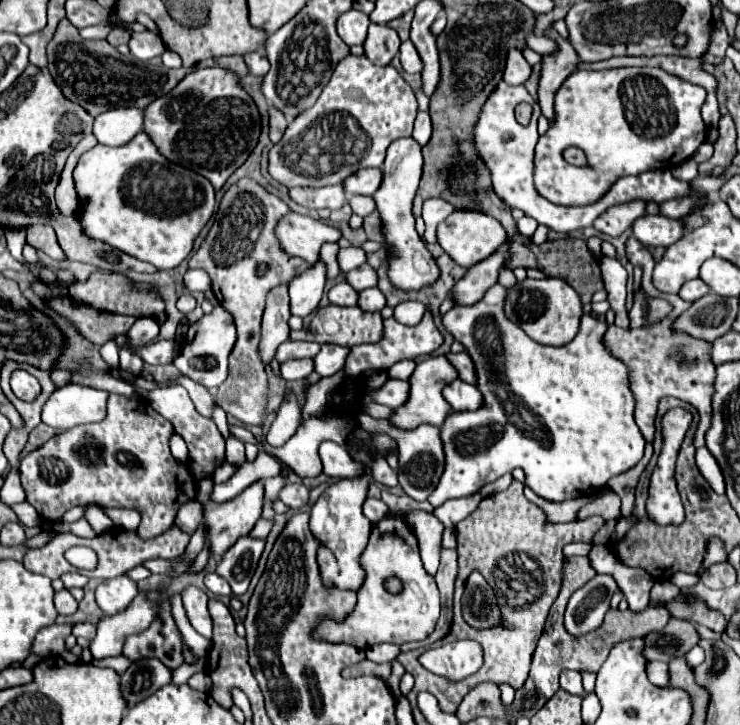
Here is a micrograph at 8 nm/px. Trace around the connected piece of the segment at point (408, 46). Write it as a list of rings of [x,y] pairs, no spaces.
[[[410,39],[404,41],[400,47],[400,63],[406,73],[420,73],[422,71],[422,59]]]

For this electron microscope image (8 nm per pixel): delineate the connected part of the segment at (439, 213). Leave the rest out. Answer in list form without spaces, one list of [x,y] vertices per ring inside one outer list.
[[[428,199],[428,203],[422,207],[422,219],[426,223],[424,241],[436,243],[436,227],[440,221],[444,221],[452,213],[452,205],[444,199]]]

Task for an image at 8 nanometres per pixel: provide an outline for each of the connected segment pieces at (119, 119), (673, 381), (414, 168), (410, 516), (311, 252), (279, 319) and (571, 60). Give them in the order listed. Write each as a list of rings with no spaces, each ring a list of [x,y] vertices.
[[[118,107],[106,111],[94,121],[94,135],[102,145],[126,145],[136,133],[142,131],[144,109]]]
[[[666,317],[654,327],[626,333],[618,333],[616,327],[608,327],[604,335],[606,347],[612,351],[612,355],[618,355],[630,367],[630,383],[636,397],[636,423],[648,443],[654,441],[654,419],[658,401],[662,397],[678,397],[686,403],[692,403],[698,409],[700,419],[704,419],[704,427],[710,427],[712,419],[712,395],[716,379],[716,365],[710,359],[712,343],[680,333],[672,327],[672,323],[674,319]]]
[[[414,137],[398,139],[388,147],[388,155],[384,161],[384,181],[378,193],[374,193],[378,211],[382,215],[382,233],[386,243],[394,245],[394,255],[388,255],[390,259],[390,281],[400,289],[420,289],[424,285],[430,285],[438,279],[438,267],[434,257],[430,255],[426,243],[418,237],[414,229],[414,215],[412,215],[412,199],[416,195],[420,177],[422,177],[422,147]]]
[[[412,509],[412,511],[404,513],[404,519],[412,527],[412,531],[414,531],[416,539],[418,539],[418,547],[420,547],[420,557],[424,561],[424,569],[430,575],[434,575],[438,571],[440,539],[442,539],[444,525],[440,523],[440,519],[434,513],[420,511],[420,509]]]
[[[292,211],[278,221],[276,235],[286,253],[302,257],[312,265],[318,261],[318,253],[324,243],[338,243],[342,239],[342,231],[338,227]]]
[[[276,287],[268,295],[264,317],[262,317],[262,341],[260,341],[258,353],[264,367],[270,365],[270,361],[274,359],[278,345],[282,345],[290,337],[288,319],[290,319],[288,289]]]
[[[550,29],[546,33],[546,37],[558,41],[560,45],[560,51],[554,53],[554,55],[546,55],[542,57],[542,77],[540,77],[540,89],[538,89],[538,95],[540,95],[540,107],[542,107],[542,115],[554,123],[554,117],[556,117],[556,111],[554,111],[554,97],[560,89],[560,85],[566,81],[566,77],[570,73],[576,71],[578,63],[580,63],[580,57],[578,53],[574,51],[574,47],[568,43],[568,41],[562,41],[562,37]]]

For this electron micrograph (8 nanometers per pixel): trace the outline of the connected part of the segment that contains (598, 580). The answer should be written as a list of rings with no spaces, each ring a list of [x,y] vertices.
[[[596,575],[582,589],[578,589],[566,609],[566,629],[572,635],[584,635],[602,625],[610,599],[618,589],[612,575]]]

